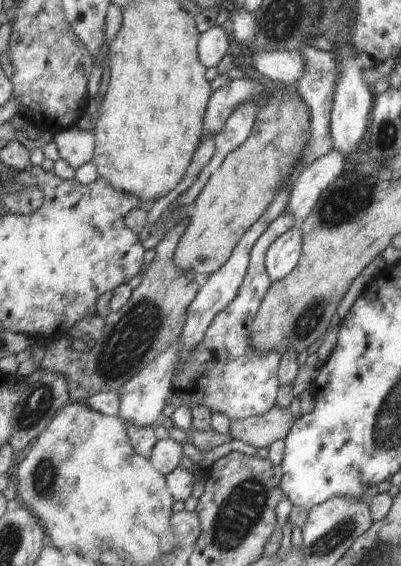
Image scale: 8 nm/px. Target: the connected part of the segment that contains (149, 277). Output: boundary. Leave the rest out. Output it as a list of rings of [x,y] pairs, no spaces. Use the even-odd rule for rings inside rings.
[[[185,217],[163,235],[163,239],[154,249],[155,257],[145,271],[141,284],[132,289],[129,301],[119,311],[109,312],[104,317],[101,338],[93,348],[72,354],[73,339],[69,335],[62,335],[44,349],[40,367],[66,377],[71,403],[84,403],[85,399],[95,393],[115,393],[141,369],[145,369],[155,357],[169,349],[181,335],[187,309],[198,292],[195,273],[181,271],[173,259],[175,249],[187,229],[187,223],[189,219]]]

